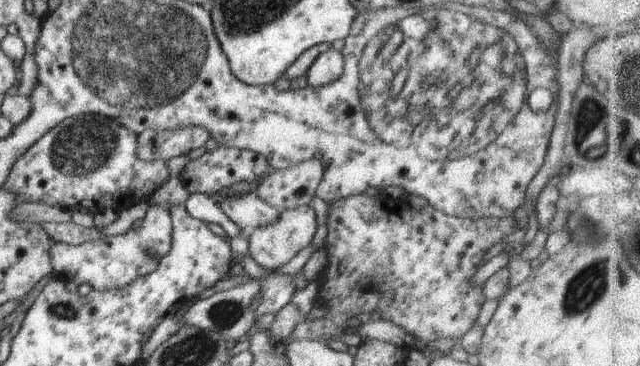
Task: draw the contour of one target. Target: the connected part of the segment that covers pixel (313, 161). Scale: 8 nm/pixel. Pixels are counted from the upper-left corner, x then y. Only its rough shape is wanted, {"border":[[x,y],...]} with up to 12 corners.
{"border":[[311,158],[276,170],[258,196],[279,213],[309,205],[325,168]]}

